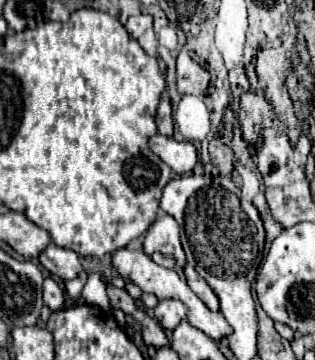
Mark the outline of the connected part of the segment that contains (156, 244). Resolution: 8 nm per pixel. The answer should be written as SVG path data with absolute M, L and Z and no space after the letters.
M160 213L156 223L146 231L146 235L142 239L142 249L144 249L146 255L160 251L162 255L174 257L174 261L176 261L174 271L178 271L178 275L182 275L182 279L184 279L182 267L186 265L186 257L184 257L184 251L182 251L182 245L180 245L178 223L174 221L174 217Z

